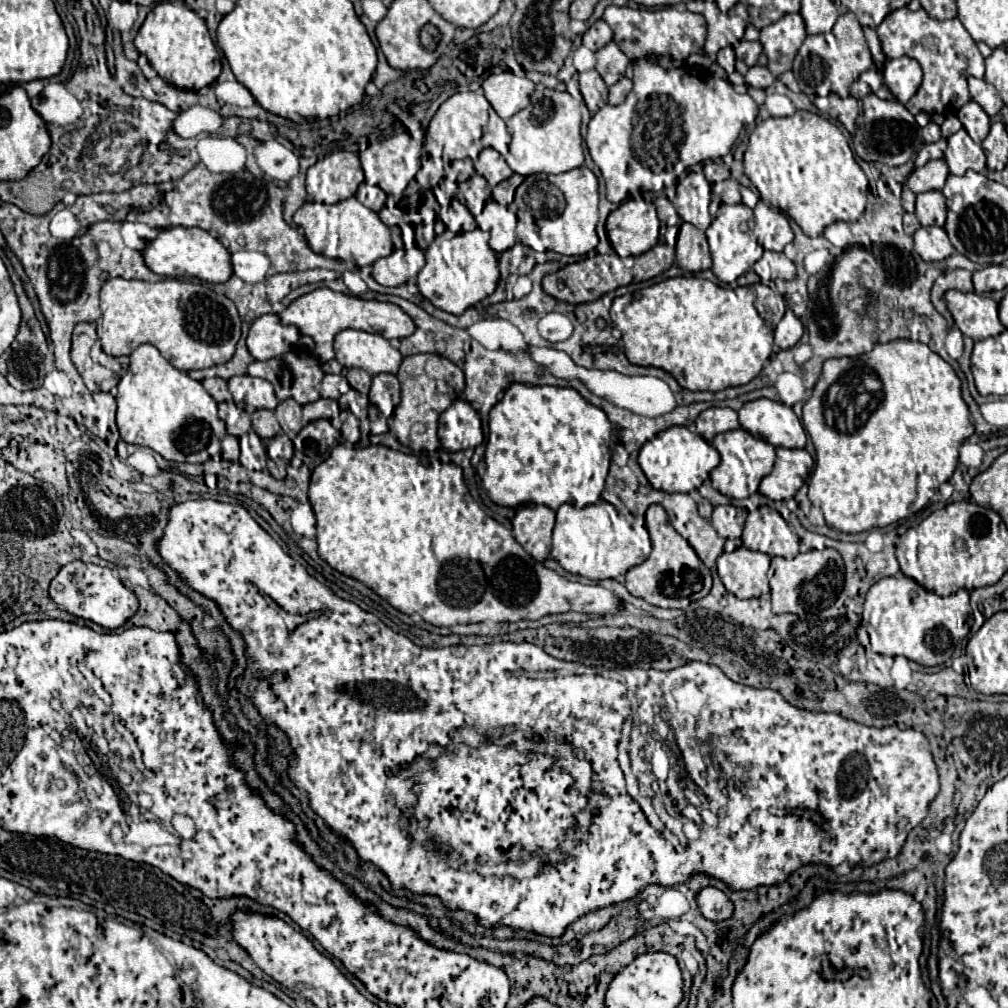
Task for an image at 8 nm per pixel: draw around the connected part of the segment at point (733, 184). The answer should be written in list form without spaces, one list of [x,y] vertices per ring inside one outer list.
[[[728,178],[728,180],[724,182],[722,202],[724,202],[724,204],[738,204],[738,202],[740,202],[740,184],[738,184],[734,178]]]

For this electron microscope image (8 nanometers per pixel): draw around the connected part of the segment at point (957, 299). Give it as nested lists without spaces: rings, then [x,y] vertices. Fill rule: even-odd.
[[[950,290],[946,294],[946,300],[956,326],[974,342],[998,336],[1006,330],[998,318],[998,304],[992,298],[980,296],[976,292],[964,294],[958,290]]]

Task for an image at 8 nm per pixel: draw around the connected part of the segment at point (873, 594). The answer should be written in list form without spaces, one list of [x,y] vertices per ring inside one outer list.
[[[898,572],[896,576],[878,580],[868,590],[862,624],[868,630],[874,652],[886,656],[900,654],[922,666],[940,666],[952,656],[954,646],[970,632],[972,608],[966,590],[942,598]]]

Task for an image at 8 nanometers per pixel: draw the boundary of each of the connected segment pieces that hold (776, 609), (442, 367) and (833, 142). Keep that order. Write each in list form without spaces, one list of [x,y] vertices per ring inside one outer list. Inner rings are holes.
[[[810,550],[800,553],[792,560],[773,557],[767,572],[770,586],[772,612],[774,614],[814,614],[832,606],[844,586],[844,562],[842,556],[832,550]]]
[[[414,354],[406,356],[396,374],[402,386],[402,400],[390,418],[390,428],[400,444],[408,446],[414,452],[434,452],[440,448],[436,426],[438,416],[462,396],[464,390],[464,372],[440,354]]]
[[[796,112],[794,116],[788,116],[788,118],[768,118],[760,122],[750,134],[748,150],[744,154],[744,173],[760,192],[760,200],[764,204],[780,208],[810,238],[820,236],[824,228],[832,222],[838,222],[838,220],[856,222],[866,208],[866,198],[868,198],[866,174],[856,164],[854,154],[844,134],[840,132],[840,128],[818,114]]]

